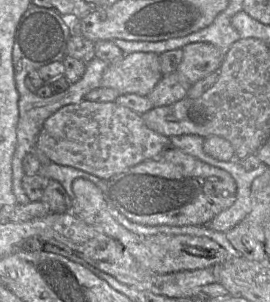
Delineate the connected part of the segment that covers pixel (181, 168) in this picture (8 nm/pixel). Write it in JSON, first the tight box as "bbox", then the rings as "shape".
{"bbox":[107,148,237,226],"shape":[[[170,148],[107,180],[107,203],[129,220],[148,226],[201,226],[228,209],[237,198],[235,179],[178,148]]]}

